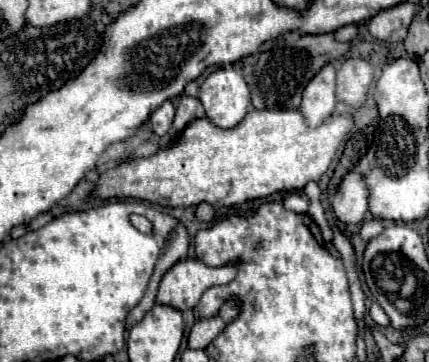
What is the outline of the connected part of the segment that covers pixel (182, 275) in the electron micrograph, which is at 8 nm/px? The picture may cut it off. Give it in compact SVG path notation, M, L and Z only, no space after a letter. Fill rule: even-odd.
M186 258L176 262L162 278L160 290L156 296L158 304L174 306L184 312L198 304L204 290L212 286L222 286L232 282L236 276L236 268L212 268L206 266L198 258Z

